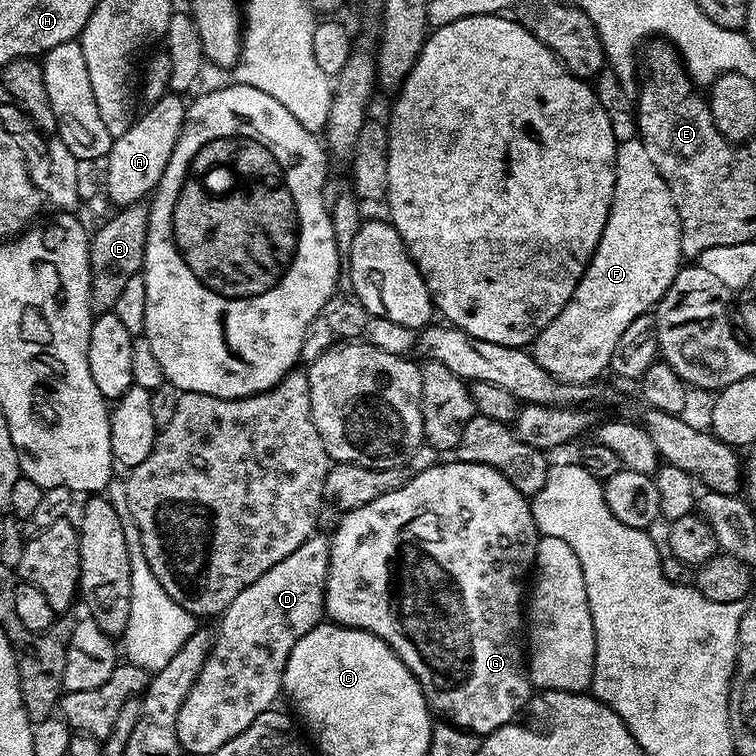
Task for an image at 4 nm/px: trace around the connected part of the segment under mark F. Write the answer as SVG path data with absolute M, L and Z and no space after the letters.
M621 139L616 145L614 194L602 238L594 250L588 269L584 271L574 290L572 301L560 311L554 322L550 322L550 326L546 326L536 336L530 348L532 357L538 362L538 366L542 366L542 370L554 374L554 378L562 382L590 384L599 381L603 377L600 375L609 371L614 346L618 346L618 338L622 338L626 326L630 326L634 318L649 315L655 309L666 290L670 290L681 267L680 219L674 206L674 198L670 194L670 186L666 186L654 162L650 162L646 146L641 140Z

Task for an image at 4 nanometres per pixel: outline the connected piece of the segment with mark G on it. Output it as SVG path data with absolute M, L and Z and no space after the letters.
M453 459L451 463L452 464L444 464L444 462L437 462L433 468L427 468L426 470L415 473L415 475L406 482L406 486L402 486L398 490L390 490L390 494L382 494L382 498L374 498L374 502L366 502L366 506L358 506L354 510L343 513L343 515L339 517L340 525L337 526L336 533L331 533L330 536L332 549L330 550L328 581L326 582L326 590L324 591L324 611L327 619L331 621L331 623L341 624L347 628L361 628L385 640L394 650L394 654L398 654L398 658L402 658L402 662L408 667L410 674L414 674L414 678L422 686L424 697L428 699L428 706L432 709L433 713L435 713L437 717L443 718L447 723L452 724L455 728L462 728L465 732L475 732L477 736L483 738L491 734L494 730L513 723L513 721L517 719L521 709L523 709L534 696L532 683L528 680L526 652L522 647L522 629L526 624L526 612L524 609L526 604L526 581L529 579L536 562L536 541L538 539L538 533L536 523L532 517L531 503L529 503L526 497L524 497L503 474L490 466L482 466L481 464L472 465L470 462L462 462L457 459Z

